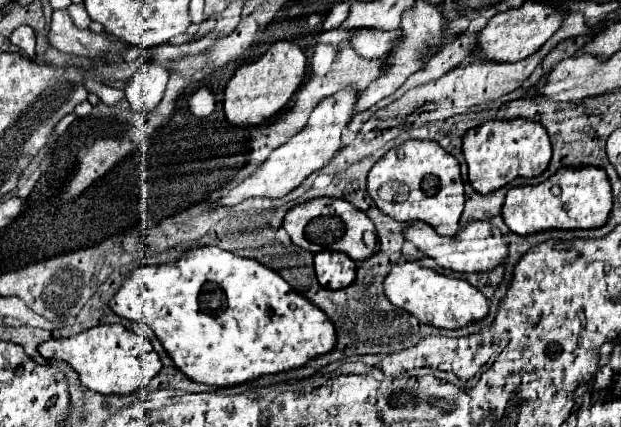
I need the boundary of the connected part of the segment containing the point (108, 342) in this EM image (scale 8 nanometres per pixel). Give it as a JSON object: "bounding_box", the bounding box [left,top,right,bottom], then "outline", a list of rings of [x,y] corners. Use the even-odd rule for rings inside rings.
{"bounding_box":[38,324,162,394],"outline":[[[120,324],[94,326],[72,338],[48,340],[40,344],[38,350],[46,360],[68,362],[80,374],[80,382],[88,390],[100,394],[132,394],[134,390],[146,388],[150,380],[162,370],[160,356],[152,348],[150,340],[126,330]]]}

